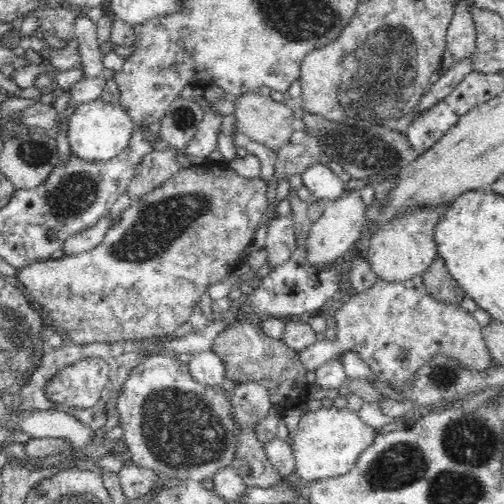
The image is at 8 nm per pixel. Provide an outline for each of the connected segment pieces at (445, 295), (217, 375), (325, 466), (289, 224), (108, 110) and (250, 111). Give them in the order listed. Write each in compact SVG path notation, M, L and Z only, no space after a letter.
M440 256L423 272L424 284L427 290L437 301L460 305L466 297L466 292L460 283L452 277L446 261Z
M212 350L191 355L188 368L192 377L206 386L222 385L226 378L226 365Z
M334 405L322 406L314 412L306 411L302 414L297 427L294 437L289 441L292 442L296 465L298 465L297 474L306 483L348 474L356 466L358 456L376 442L376 436L379 434L379 430L360 419L358 411L340 409Z
M292 215L277 216L272 219L267 228L268 267L270 271L284 262L288 262L298 249L296 227Z
M98 98L76 106L68 118L67 138L72 153L84 159L102 159L105 162L118 156L130 144L135 126L129 112L120 103L110 104Z
M266 90L246 92L233 105L240 132L268 148L281 149L296 130L292 108L270 98Z

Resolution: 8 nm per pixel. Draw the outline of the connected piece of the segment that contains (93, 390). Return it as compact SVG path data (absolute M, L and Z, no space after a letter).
M90 357L59 370L46 385L46 398L73 410L90 410L98 404L109 378L110 365Z

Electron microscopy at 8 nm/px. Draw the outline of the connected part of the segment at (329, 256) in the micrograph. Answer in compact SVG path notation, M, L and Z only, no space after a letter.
M352 190L348 195L340 199L325 203L325 210L316 222L313 222L306 238L307 266L311 270L326 270L334 262L346 256L350 248L362 238L362 228L366 224L367 207L363 203L359 192Z

